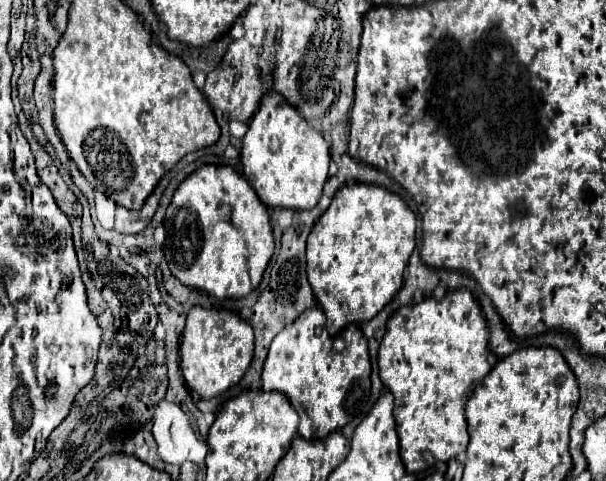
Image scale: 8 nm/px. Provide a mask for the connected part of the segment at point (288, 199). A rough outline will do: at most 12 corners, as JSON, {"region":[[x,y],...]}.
{"region":[[280,94],[242,140],[244,178],[268,208],[310,210],[328,142]]}

